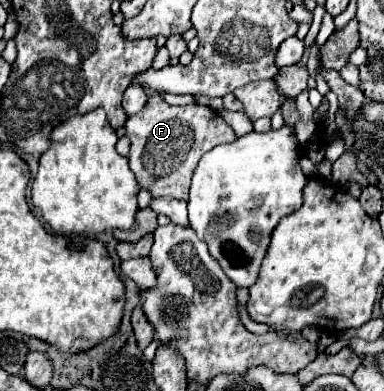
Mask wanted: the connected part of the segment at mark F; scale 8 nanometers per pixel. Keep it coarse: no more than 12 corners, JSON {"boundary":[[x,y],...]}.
{"boundary":[[152,93],[124,129],[152,197],[188,199],[200,157],[232,143],[212,107]]}

